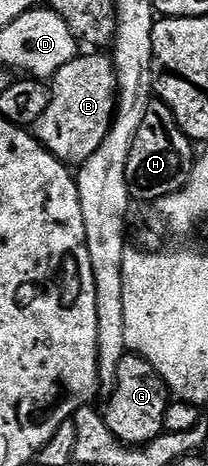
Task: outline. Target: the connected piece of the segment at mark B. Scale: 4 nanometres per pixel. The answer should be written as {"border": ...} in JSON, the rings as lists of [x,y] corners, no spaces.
{"border":[[[79,55],[68,62],[60,71],[55,73],[50,85],[50,102],[48,111],[40,115],[38,124],[33,126],[32,132],[39,143],[47,149],[53,157],[58,157],[70,167],[81,167],[89,157],[96,155],[100,143],[110,131],[114,122],[116,106],[118,104],[118,77],[114,74],[114,62],[109,56],[85,57]]]}

